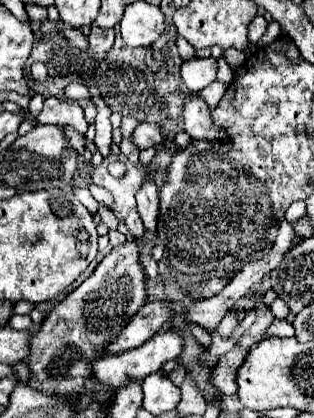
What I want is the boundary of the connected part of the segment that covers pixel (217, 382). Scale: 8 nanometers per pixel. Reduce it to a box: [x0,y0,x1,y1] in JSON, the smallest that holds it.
[209,348,247,394]

